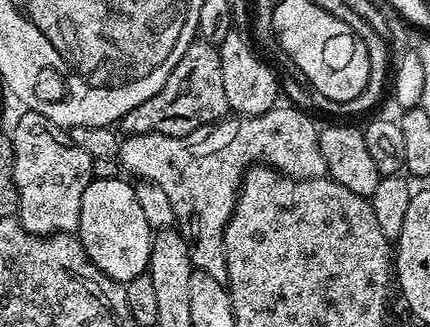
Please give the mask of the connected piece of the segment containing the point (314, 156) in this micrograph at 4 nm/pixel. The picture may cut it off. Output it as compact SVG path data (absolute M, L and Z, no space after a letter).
M275 105L271 111L264 112L263 115L247 115L245 117L227 117L219 122L210 124L209 127L201 127L196 129L190 135L184 137L168 137L167 135L131 135L123 138L120 143L120 164L126 171L138 175L139 180L147 183L154 183L160 189L164 189L164 194L168 197L168 201L172 201L172 213L176 220L177 230L181 231L182 236L187 239L190 244L190 260L195 271L203 271L208 273L208 277L214 278L215 281L228 284L228 261L226 260L226 250L224 249L224 233L228 221L234 212L234 206L238 200L238 193L242 190L242 176L255 165L265 165L274 168L275 171L282 172L283 175L291 175L293 179L325 179L328 172L326 170L326 162L324 161L324 153L320 153L320 145L318 144L319 124L314 124L308 116L302 112L303 108L298 105L289 105L290 107L282 107L283 105Z

